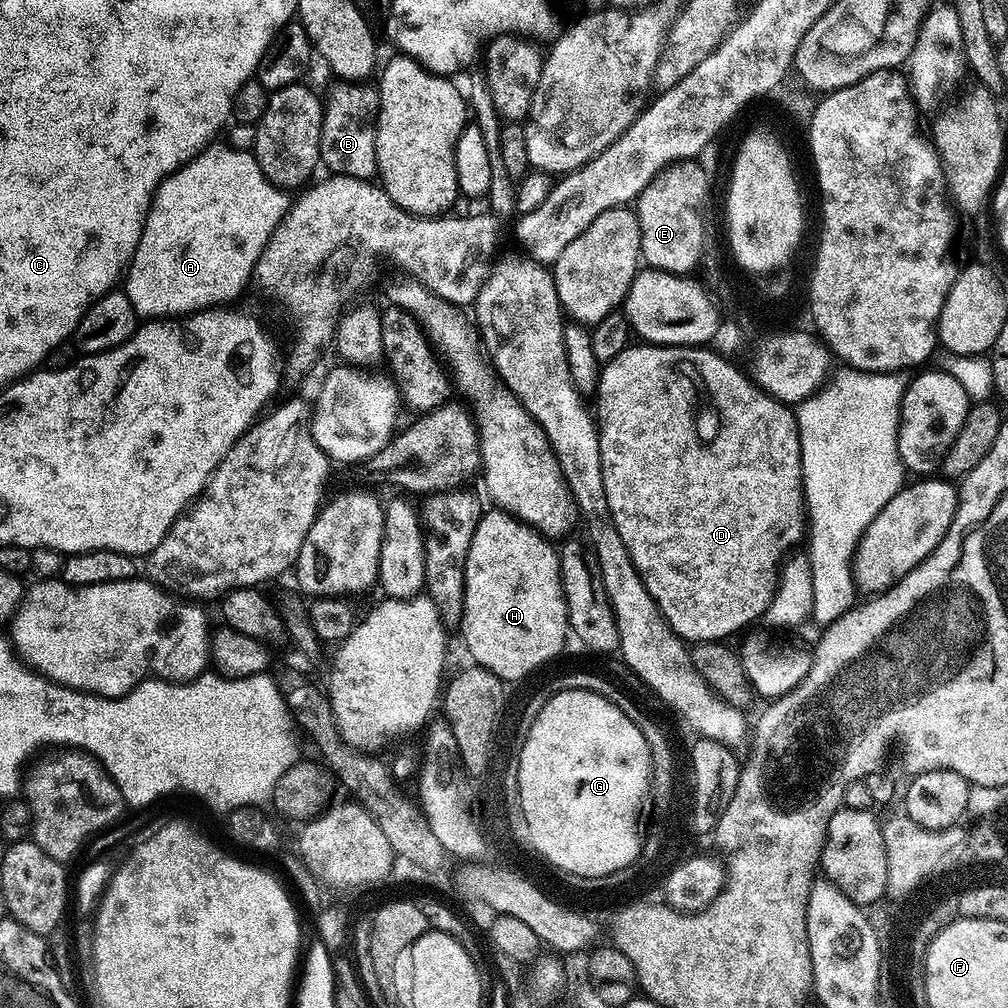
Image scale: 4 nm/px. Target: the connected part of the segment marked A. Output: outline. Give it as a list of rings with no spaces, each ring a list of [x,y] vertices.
[[[212,142],[204,148],[190,162],[180,165],[176,171],[164,178],[164,181],[156,187],[156,193],[152,196],[152,205],[144,219],[144,229],[142,238],[138,242],[138,250],[134,250],[132,263],[126,269],[126,275],[122,280],[122,290],[130,298],[134,306],[137,317],[140,318],[179,318],[190,316],[193,312],[202,312],[206,308],[227,305],[244,287],[248,284],[248,279],[253,279],[256,271],[256,263],[262,254],[264,247],[271,242],[272,235],[279,227],[290,207],[290,196],[283,188],[273,184],[264,175],[262,166],[256,161],[252,152],[247,152],[241,148],[234,148],[227,142]]]

